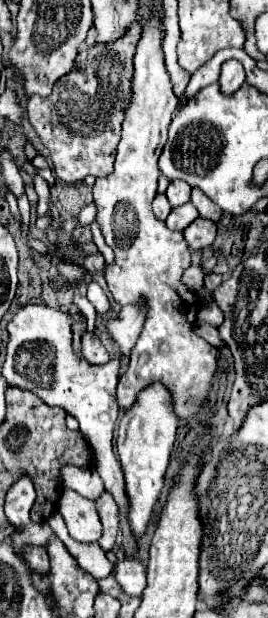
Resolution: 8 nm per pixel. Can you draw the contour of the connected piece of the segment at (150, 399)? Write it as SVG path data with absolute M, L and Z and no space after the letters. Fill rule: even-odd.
M149 384L141 396L137 396L137 404L133 408L127 408L117 432L117 454L119 462L123 466L125 474L125 490L131 500L129 510L129 524L131 532L141 538L153 512L153 504L159 498L159 492L163 488L163 474L169 464L169 454L173 450L175 432L179 426L179 418L173 416L173 410L169 408L173 404L173 396L169 388L163 384Z

